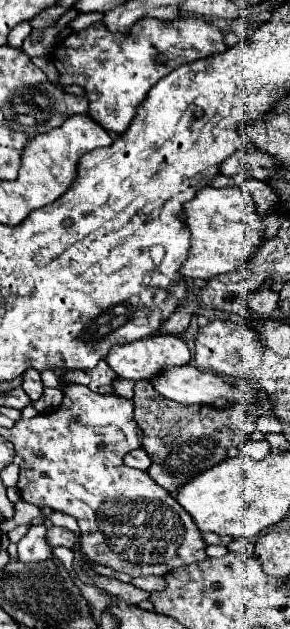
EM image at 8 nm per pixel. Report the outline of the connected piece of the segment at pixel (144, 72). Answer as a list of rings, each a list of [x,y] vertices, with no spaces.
[[[153,17],[139,19],[127,33],[113,33],[97,21],[85,31],[71,33],[51,55],[59,71],[59,83],[71,83],[85,89],[89,115],[111,133],[123,133],[133,121],[137,107],[145,101],[147,91],[175,67],[203,59],[211,53],[225,51],[223,31],[195,17],[177,21],[159,21]]]

